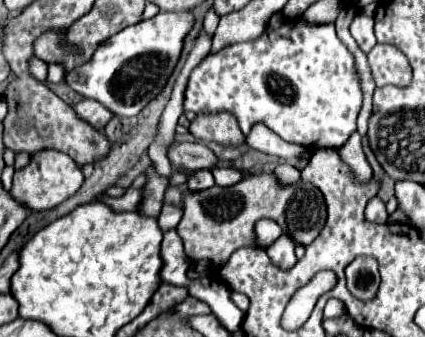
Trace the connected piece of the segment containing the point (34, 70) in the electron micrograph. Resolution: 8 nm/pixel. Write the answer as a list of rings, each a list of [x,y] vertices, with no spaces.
[[[33,56],[29,62],[29,71],[37,80],[45,81],[47,79],[48,65]]]

